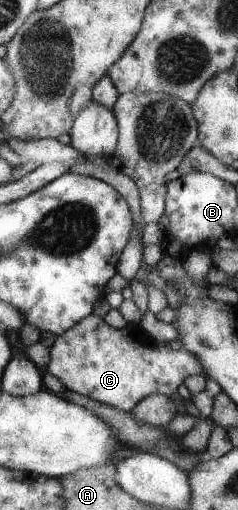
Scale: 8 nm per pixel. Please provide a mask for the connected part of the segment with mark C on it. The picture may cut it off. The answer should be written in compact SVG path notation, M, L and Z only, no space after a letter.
M88 315L65 333L56 336L48 351L50 359L46 372L55 376L66 388L65 390L126 413L150 394L171 396L183 380L195 374L204 376L204 371L194 354L181 349L169 350L165 348L164 343L153 342L138 323L125 323L123 328L115 330L104 319L95 315Z

